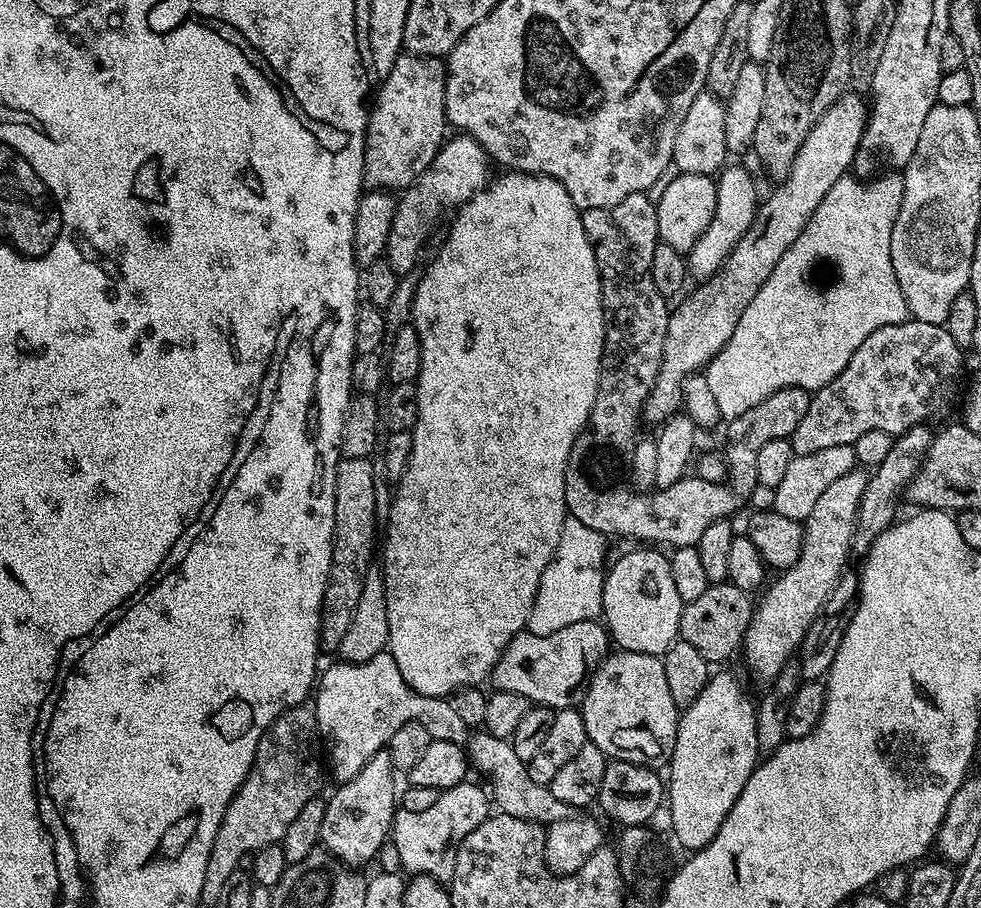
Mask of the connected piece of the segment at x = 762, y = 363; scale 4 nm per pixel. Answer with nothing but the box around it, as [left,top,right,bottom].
[703,174,909,421]

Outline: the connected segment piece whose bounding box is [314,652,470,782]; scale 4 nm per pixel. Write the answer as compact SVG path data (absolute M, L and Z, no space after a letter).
M387 652L375 655L364 663L348 661L335 662L325 673L319 675L314 692L317 733L320 735L324 750L328 752L330 766L337 781L352 780L362 766L374 755L387 747L396 730L409 721L416 721L425 726L433 740L450 741L463 745L470 736L469 725L465 724L455 711L451 699L447 697L422 695L414 691L398 671L397 663Z

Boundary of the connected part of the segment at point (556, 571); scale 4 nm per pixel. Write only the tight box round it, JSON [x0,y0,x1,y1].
[526,516,606,636]

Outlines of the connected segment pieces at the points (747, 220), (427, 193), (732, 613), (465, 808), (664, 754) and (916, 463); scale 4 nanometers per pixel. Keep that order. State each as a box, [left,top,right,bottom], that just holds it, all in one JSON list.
[[686,167,758,278],[386,134,490,274],[679,583,754,662],[390,780,492,882],[578,650,681,766],[852,423,934,550]]

